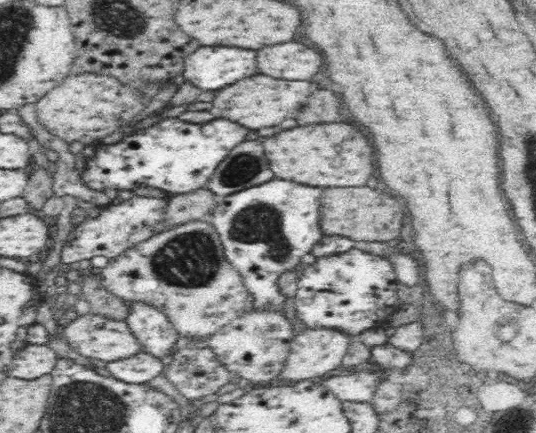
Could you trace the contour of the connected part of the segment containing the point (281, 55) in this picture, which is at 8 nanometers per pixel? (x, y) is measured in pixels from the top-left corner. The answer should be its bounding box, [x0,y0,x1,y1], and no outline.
[258,42,322,80]

